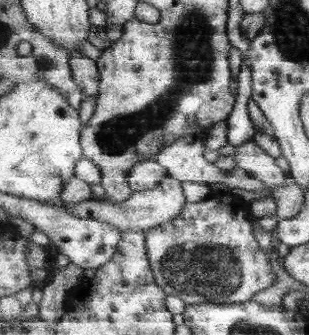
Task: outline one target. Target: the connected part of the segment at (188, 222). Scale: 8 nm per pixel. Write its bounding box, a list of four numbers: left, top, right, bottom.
[147,193,275,304]

